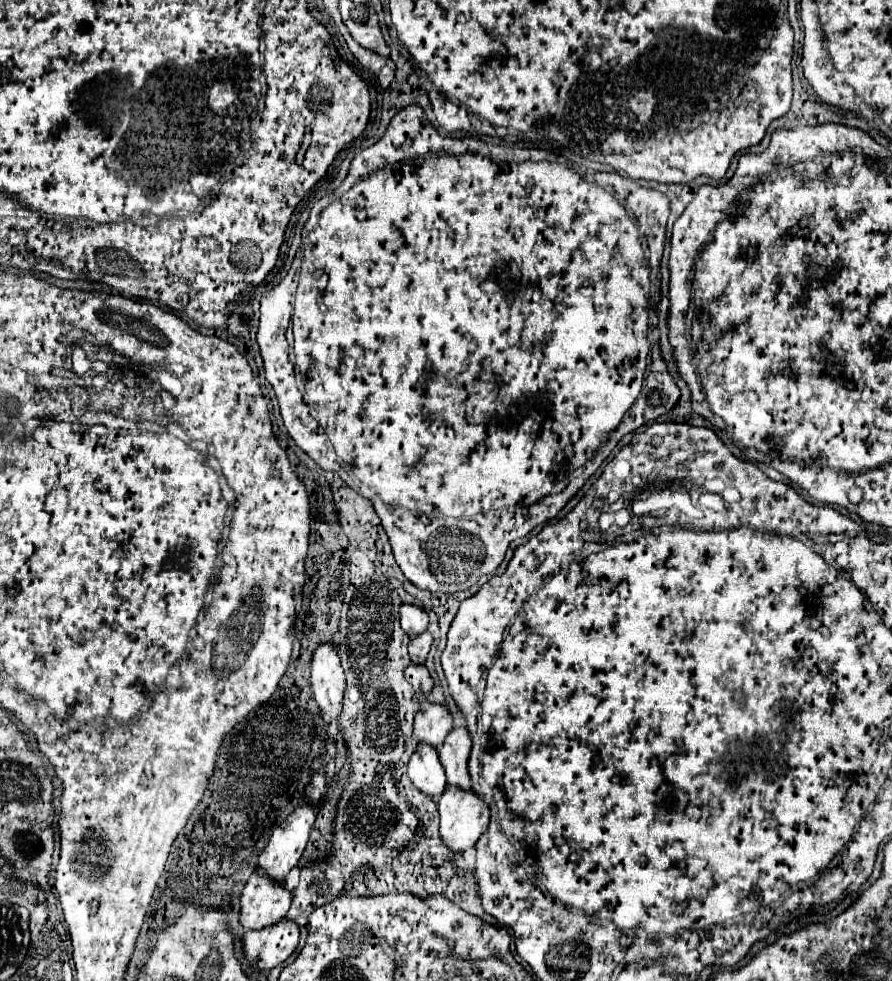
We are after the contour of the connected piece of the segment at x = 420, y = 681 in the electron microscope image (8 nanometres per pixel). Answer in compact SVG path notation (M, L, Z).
M410 664L410 666L406 668L404 676L406 676L406 680L414 686L416 692L424 692L424 694L430 694L430 692L432 692L434 682L432 682L430 672L428 672L428 668L426 668L424 664Z

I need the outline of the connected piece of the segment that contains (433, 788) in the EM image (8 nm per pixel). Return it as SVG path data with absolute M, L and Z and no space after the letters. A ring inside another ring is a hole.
M430 744L416 746L408 762L408 776L414 786L432 800L438 800L446 788L446 776L442 772L438 752L436 748L430 748Z

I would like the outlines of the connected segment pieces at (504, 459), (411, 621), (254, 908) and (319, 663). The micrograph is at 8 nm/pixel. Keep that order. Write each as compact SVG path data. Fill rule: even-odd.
M412 104L400 110L390 120L388 130L382 136L382 140L378 140L374 146L366 148L352 160L348 176L340 184L340 190L344 194L322 210L318 224L308 234L304 256L302 252L296 254L294 266L298 266L300 272L292 268L278 286L274 286L270 292L266 292L260 298L260 326L258 326L256 340L260 346L262 360L264 360L266 380L272 384L278 396L282 420L292 440L322 470L332 470L340 474L340 478L350 488L354 488L358 494L362 494L360 482L368 486L372 492L376 492L376 494L370 494L368 500L372 502L376 514L382 520L382 526L388 534L394 558L402 574L412 584L416 584L422 590L430 590L430 592L454 594L454 592L472 588L482 576L494 574L496 568L502 564L508 544L512 540L530 534L538 524L544 524L558 516L558 512L588 480L584 476L585 467L582 464L586 464L586 460L594 456L594 448L598 448L598 444L602 444L602 440L606 440L606 436L614 432L614 428L618 428L618 420L622 420L620 424L630 422L632 432L634 432L636 428L655 421L658 416L674 408L676 402L680 400L680 388L674 384L672 376L668 374L668 366L662 358L660 344L658 344L657 314L653 309L650 310L650 304L648 304L650 300L648 260L658 262L658 252L660 252L658 248L664 248L666 220L670 216L670 198L658 190L636 186L636 182L632 182L630 178L624 178L619 173L597 172L594 181L602 186L600 188L598 184L580 176L574 168L568 168L558 162L548 162L548 160L512 162L512 160L494 160L490 156L480 156L474 152L466 152L458 156L424 156L426 152L434 152L434 148L438 148L438 140L442 140L442 136L426 120L424 110L418 104ZM626 210L640 224L640 232L646 238L646 248L650 248L646 252L648 260L644 258L638 228L634 226ZM512 406L520 406L520 412L524 412L520 416L526 416L526 418L510 420ZM440 514L454 516L454 520L434 520L434 516L440 516Z
M402 604L400 606L400 626L406 634L416 636L428 628L428 614L414 604Z
M252 874L240 896L240 924L244 930L274 926L290 908L292 892L266 876Z
M324 642L314 650L310 662L310 684L314 690L314 698L322 710L322 718L328 722L338 720L346 682L334 644Z

